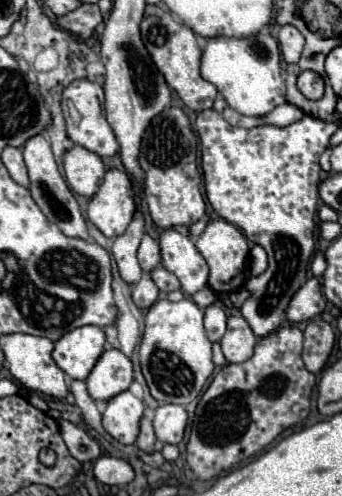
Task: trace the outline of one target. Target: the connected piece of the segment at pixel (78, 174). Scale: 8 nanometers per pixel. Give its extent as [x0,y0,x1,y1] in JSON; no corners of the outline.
[64,146,104,196]

